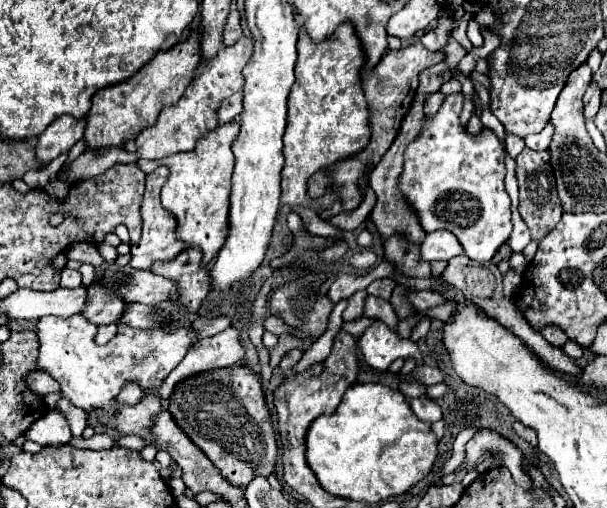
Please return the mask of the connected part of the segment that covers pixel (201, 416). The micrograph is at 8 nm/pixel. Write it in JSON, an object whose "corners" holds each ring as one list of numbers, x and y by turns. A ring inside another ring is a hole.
{"corners":[[235,365,185,377,173,389,167,409,185,435,233,485,247,487,253,477,269,477,269,473,275,471,275,433,265,405,261,379,253,369]]}

